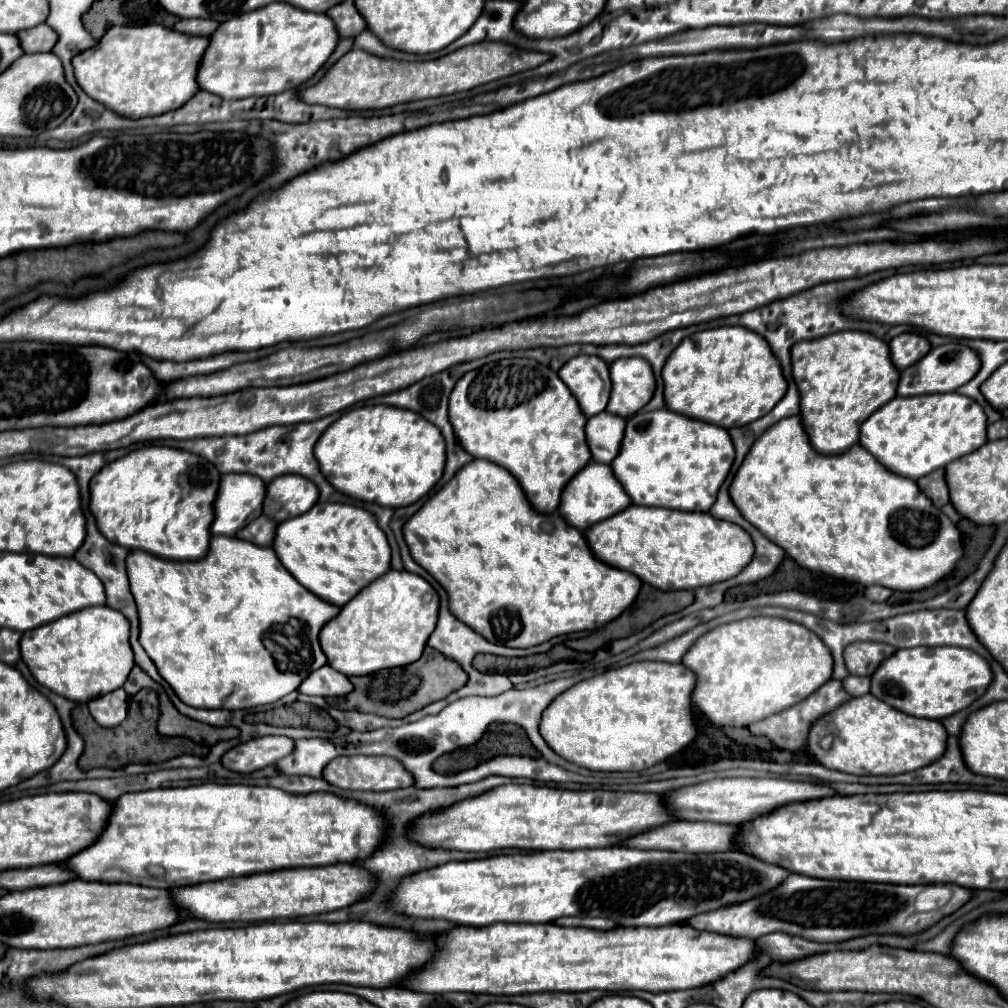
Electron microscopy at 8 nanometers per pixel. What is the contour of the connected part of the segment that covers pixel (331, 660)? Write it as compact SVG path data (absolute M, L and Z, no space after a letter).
M390 570L342 606L340 614L320 632L328 664L346 676L364 676L384 668L406 666L422 656L422 650L436 628L440 608L438 592L418 574Z

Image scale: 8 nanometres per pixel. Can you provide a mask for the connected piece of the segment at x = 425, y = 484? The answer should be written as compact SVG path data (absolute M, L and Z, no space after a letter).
M362 406L346 412L338 418L318 440L316 460L324 478L340 492L354 496L364 502L374 502L388 508L410 506L422 496L426 496L434 484L442 478L446 462L446 444L442 432L428 422L424 416L412 410L402 410L394 406Z

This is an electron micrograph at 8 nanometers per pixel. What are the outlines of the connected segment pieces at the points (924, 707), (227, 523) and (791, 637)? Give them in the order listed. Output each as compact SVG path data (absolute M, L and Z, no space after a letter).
M936 646L936 648L910 648L898 650L878 672L872 676L872 694L896 710L902 710L916 718L942 720L978 700L990 686L994 674L988 662L974 650L958 646Z
M226 474L222 476L222 488L214 502L216 520L212 534L236 536L238 530L248 526L262 514L262 502L266 498L266 484L258 476Z
M744 618L738 622L722 624L698 638L698 644L690 648L684 666L696 672L698 684L692 694L694 706L706 714L706 718L716 726L750 726L770 714L778 714L816 692L822 684L832 678L834 660L828 646L808 628L798 622L788 622L784 618Z

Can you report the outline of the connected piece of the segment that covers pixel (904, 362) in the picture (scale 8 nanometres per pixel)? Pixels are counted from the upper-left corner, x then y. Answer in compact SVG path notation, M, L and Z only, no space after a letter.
M904 332L896 338L892 338L892 342L890 342L890 356L898 370L904 370L910 364L918 362L922 356L926 356L928 350L930 350L930 342L920 334Z

